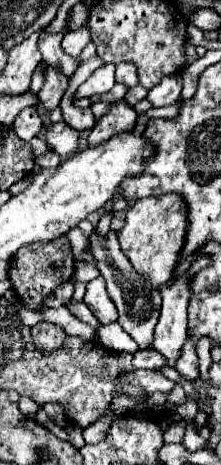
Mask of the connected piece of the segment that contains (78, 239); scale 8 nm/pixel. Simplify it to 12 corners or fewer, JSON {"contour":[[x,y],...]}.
{"contour":[[79,227],[67,233],[75,259],[93,261],[87,253],[87,237]]}

